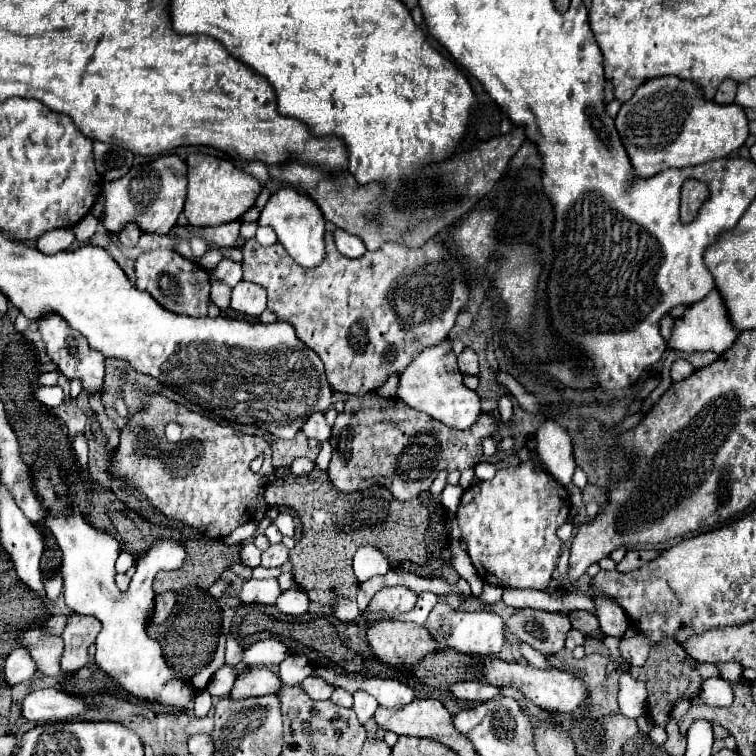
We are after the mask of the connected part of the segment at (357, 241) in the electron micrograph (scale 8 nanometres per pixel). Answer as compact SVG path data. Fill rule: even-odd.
M341 228L335 230L335 244L337 244L337 250L347 258L361 258L367 250L359 236L353 236Z

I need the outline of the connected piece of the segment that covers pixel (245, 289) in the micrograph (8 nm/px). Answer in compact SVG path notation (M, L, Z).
M241 280L232 289L231 308L235 312L257 318L257 316L261 316L265 306L267 306L267 292L263 286L255 284L255 282Z

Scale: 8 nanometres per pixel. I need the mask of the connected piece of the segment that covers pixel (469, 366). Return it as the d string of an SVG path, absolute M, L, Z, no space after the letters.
M465 348L459 356L459 370L465 374L479 374L479 362L477 362L477 354L471 348Z

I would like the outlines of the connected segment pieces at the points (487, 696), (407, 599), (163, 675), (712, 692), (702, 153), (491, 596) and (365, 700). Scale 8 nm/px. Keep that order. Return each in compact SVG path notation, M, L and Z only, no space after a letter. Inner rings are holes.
M467 680L467 682L457 682L451 686L451 692L461 698L461 700L473 700L473 702L487 702L495 696L499 696L501 688L487 684L487 682L479 682L479 680Z
M389 586L379 590L373 600L367 606L367 614L371 614L375 620L383 620L387 616L395 616L395 614L403 614L415 608L417 602L417 594L405 586Z
M71 508L69 512L49 514L45 518L45 524L57 538L57 544L63 552L61 576L67 606L73 612L91 614L101 622L101 632L95 642L97 666L137 698L173 708L185 708L193 700L193 688L171 674L169 666L163 660L159 642L149 638L145 632L145 614L153 606L155 594L151 582L155 574L161 570L179 570L187 558L187 546L173 538L155 540L137 558L131 586L125 594L121 594L115 586L115 560L119 556L119 542L113 534L93 528L77 508Z
M721 676L707 678L697 692L697 700L711 706L729 706L733 702L733 690Z
M661 76L661 78L651 78L643 82L635 90L631 100L627 100L621 106L615 118L615 126L631 158L631 164L639 176L655 176L657 172L663 172L667 168L685 168L685 166L711 162L717 158L727 158L727 154L731 154L733 150L739 150L749 136L749 122L741 106L715 104L713 100L707 100L703 96L701 88L695 86L695 82L683 80L677 76Z
M485 584L485 586L483 586L481 596L465 596L465 594L461 594L459 598L461 598L461 602L477 600L479 604L495 604L495 602L499 602L499 600L501 600L501 594L503 594L503 588L495 588L495 586Z
M359 690L359 692L353 694L353 700L355 700L353 710L355 710L355 714L357 714L357 718L359 718L361 724L365 724L369 718L373 718L373 714L375 714L375 710L377 710L379 704L377 704L375 698L371 698L371 694Z

